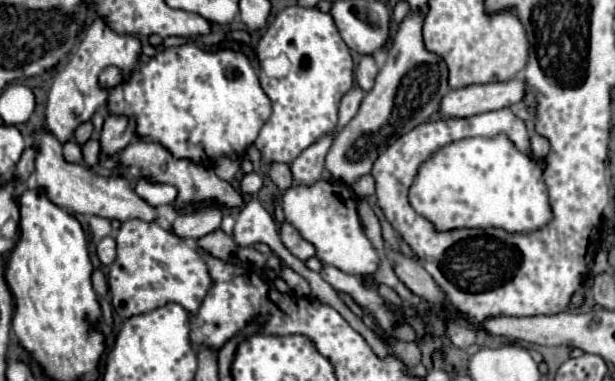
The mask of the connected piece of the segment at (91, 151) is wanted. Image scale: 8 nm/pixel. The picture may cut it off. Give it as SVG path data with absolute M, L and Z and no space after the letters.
M90 140L82 146L82 154L84 154L84 164L86 166L96 166L98 162L98 156L100 156L100 144Z

